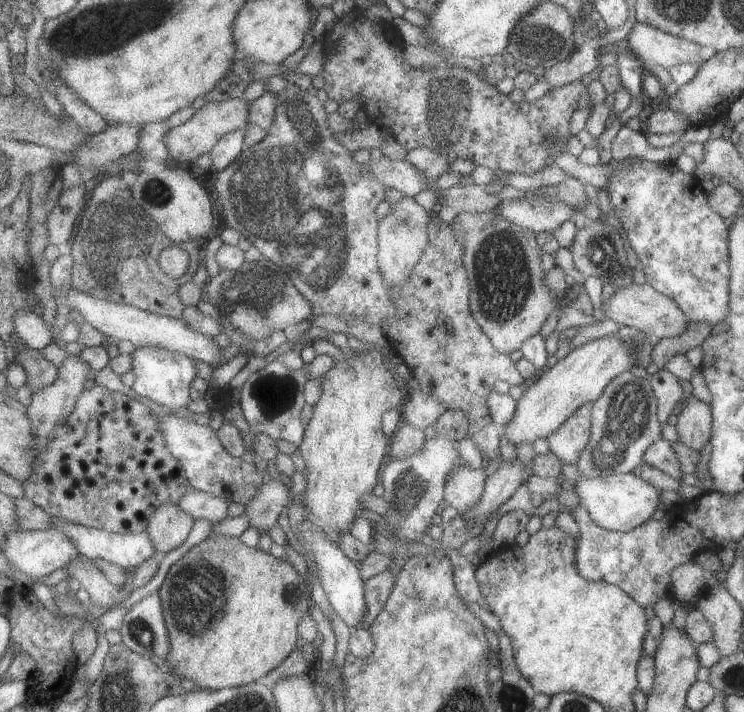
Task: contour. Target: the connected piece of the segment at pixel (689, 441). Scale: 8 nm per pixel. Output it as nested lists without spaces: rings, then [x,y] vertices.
[[[690,394],[685,399],[685,408],[677,415],[673,428],[681,444],[700,452],[704,445],[710,442],[711,423],[709,406]]]

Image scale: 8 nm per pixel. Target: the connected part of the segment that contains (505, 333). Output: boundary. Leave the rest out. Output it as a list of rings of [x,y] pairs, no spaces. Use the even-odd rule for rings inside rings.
[[[490,212],[458,213],[451,228],[463,245],[463,264],[466,264],[467,280],[470,281],[470,311],[474,319],[500,353],[509,355],[519,350],[521,344],[537,333],[547,316],[558,308],[555,294],[543,284],[545,271],[541,269],[539,259],[543,251],[535,243],[536,233]]]

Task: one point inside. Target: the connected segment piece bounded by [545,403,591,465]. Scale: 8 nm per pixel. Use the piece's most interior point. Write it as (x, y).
(568, 440)

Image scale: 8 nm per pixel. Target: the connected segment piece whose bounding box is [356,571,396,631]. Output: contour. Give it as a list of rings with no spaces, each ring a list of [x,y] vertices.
[[[382,572],[367,580],[365,590],[367,590],[367,614],[363,618],[363,622],[356,628],[369,630],[379,614],[383,612],[393,588],[395,588],[396,578],[393,572]]]

